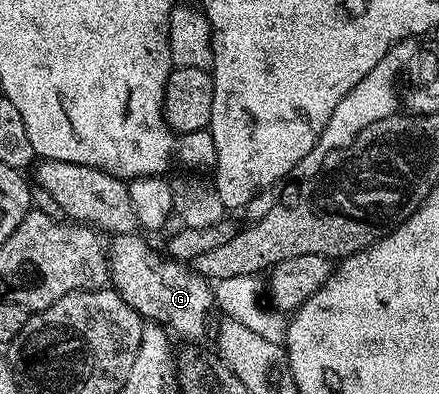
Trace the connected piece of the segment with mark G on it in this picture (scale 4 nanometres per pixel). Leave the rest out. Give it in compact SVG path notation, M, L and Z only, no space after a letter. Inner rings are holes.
M138 232L114 234L108 242L109 281L113 289L143 319L175 335L178 333L182 338L200 341L210 322L210 306L212 310L215 305L211 283L181 261L166 260L162 263L157 252L141 236Z

